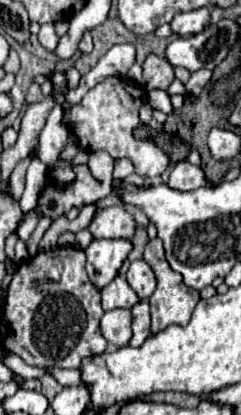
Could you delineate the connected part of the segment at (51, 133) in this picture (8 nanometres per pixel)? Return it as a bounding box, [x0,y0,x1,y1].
[37,103,67,165]

